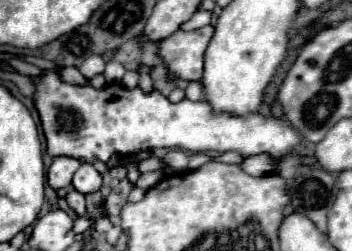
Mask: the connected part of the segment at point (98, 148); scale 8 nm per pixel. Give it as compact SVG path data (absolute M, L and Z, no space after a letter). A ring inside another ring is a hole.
M46 72L36 82L36 94L34 94L34 106L42 120L42 130L46 136L46 150L50 156L72 156L82 162L94 162L102 160L108 162L112 154L130 156L142 150L154 150L154 148L180 148L186 152L238 152L244 158L256 156L256 154L268 154L274 164L278 164L284 156L292 154L296 146L302 144L302 136L286 124L282 118L264 116L260 112L252 114L214 114L212 106L208 102L192 102L182 100L178 104L168 102L166 96L162 96L158 90L152 94L144 94L140 88L126 90L120 84L108 84L102 90L96 90L92 86L72 86L58 78L56 72Z

